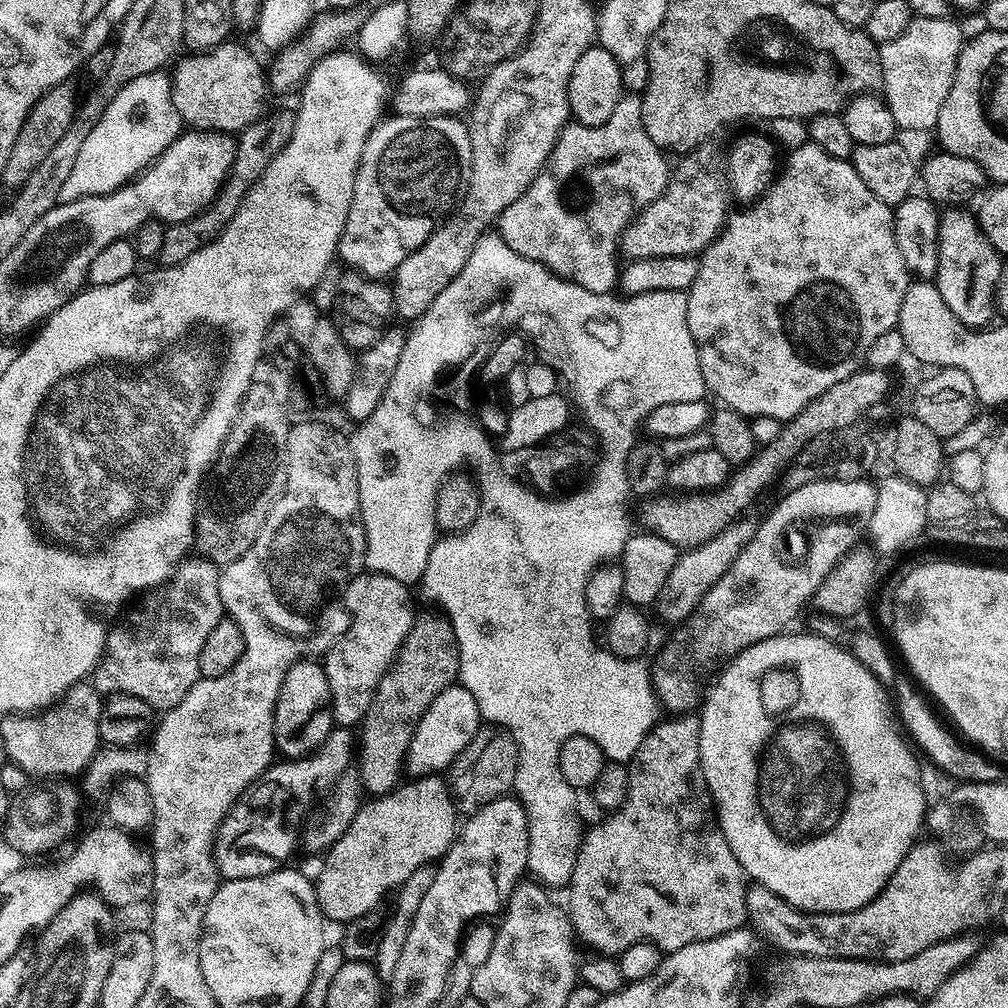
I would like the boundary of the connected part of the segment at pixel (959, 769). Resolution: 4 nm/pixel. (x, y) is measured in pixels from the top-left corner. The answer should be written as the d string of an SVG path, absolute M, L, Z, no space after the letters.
M897 675L895 683L892 685L892 698L894 701L894 710L896 710L897 719L901 727L905 728L905 735L930 758L931 762L944 773L948 774L953 780L963 783L989 784L999 783L1002 779L1001 768L990 762L991 760L985 753L977 749L965 746L954 734L953 736L939 724L937 718L932 714L927 704L924 702L925 697L914 688L915 683L907 675Z

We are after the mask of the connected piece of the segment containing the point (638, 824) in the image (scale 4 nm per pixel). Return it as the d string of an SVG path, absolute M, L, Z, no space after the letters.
M676 714L667 720L661 719L648 731L648 736L642 738L635 745L636 753L632 756L632 764L628 768L630 786L626 802L615 812L609 812L603 817L601 824L596 824L587 833L583 833L582 839L576 848L576 861L574 862L574 874L572 881L566 886L568 892L568 904L566 911L572 922L573 933L581 941L585 940L597 953L603 954L607 948L617 948L620 952L626 950L626 946L634 946L634 942L650 942L658 946L661 953L676 952L682 946L690 946L693 942L702 942L715 936L726 934L730 930L738 930L749 923L746 894L750 887L750 881L745 876L738 858L734 858L734 850L730 850L730 842L720 829L720 821L716 819L716 810L712 803L712 796L708 793L706 778L702 774L702 762L700 761L700 717L696 714Z

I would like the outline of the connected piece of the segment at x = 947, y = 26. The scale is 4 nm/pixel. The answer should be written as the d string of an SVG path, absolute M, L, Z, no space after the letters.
M917 16L894 42L879 45L884 79L882 99L890 114L894 114L894 122L901 133L931 133L936 127L938 110L942 110L942 102L946 102L946 94L950 94L960 49L966 43L966 35L954 21Z

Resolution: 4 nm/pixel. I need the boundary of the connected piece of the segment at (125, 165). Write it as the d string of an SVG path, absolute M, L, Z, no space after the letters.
M167 71L142 74L126 82L106 106L98 126L86 134L74 174L62 186L64 200L77 200L80 196L111 197L117 188L123 188L140 175L152 161L157 160L180 137L182 121L172 101L172 82Z

